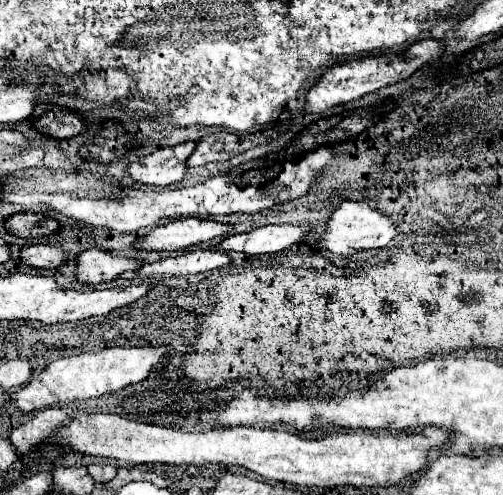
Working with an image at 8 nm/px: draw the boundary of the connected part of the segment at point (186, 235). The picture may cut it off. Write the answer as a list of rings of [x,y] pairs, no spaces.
[[[175,219],[155,227],[151,233],[133,243],[133,249],[145,251],[183,251],[229,233],[229,225],[203,219]]]

